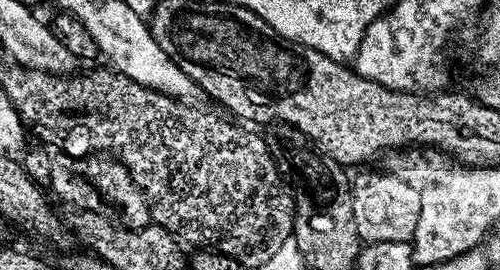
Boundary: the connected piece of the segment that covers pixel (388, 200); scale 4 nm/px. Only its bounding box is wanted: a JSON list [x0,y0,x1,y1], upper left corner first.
[351,171,423,242]

